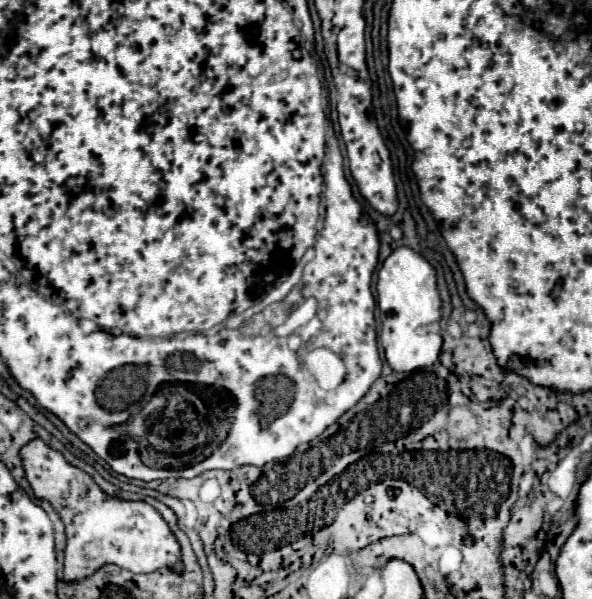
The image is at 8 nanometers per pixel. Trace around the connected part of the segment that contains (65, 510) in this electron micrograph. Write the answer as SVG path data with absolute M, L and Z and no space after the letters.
M34 439L28 445L24 445L20 455L24 461L26 479L34 491L36 499L46 499L56 509L56 513L62 517L62 521L66 525L68 545L66 545L66 561L64 561L64 581L88 577L96 569L100 569L102 565L108 565L108 563L114 563L114 565L128 569L132 573L150 573L150 571L156 571L160 567L178 569L180 547L178 547L174 535L170 533L166 521L148 503L144 503L144 501L122 501L122 499L108 497L90 479L90 475L86 475L78 467L72 467L60 451L54 451L42 439Z

